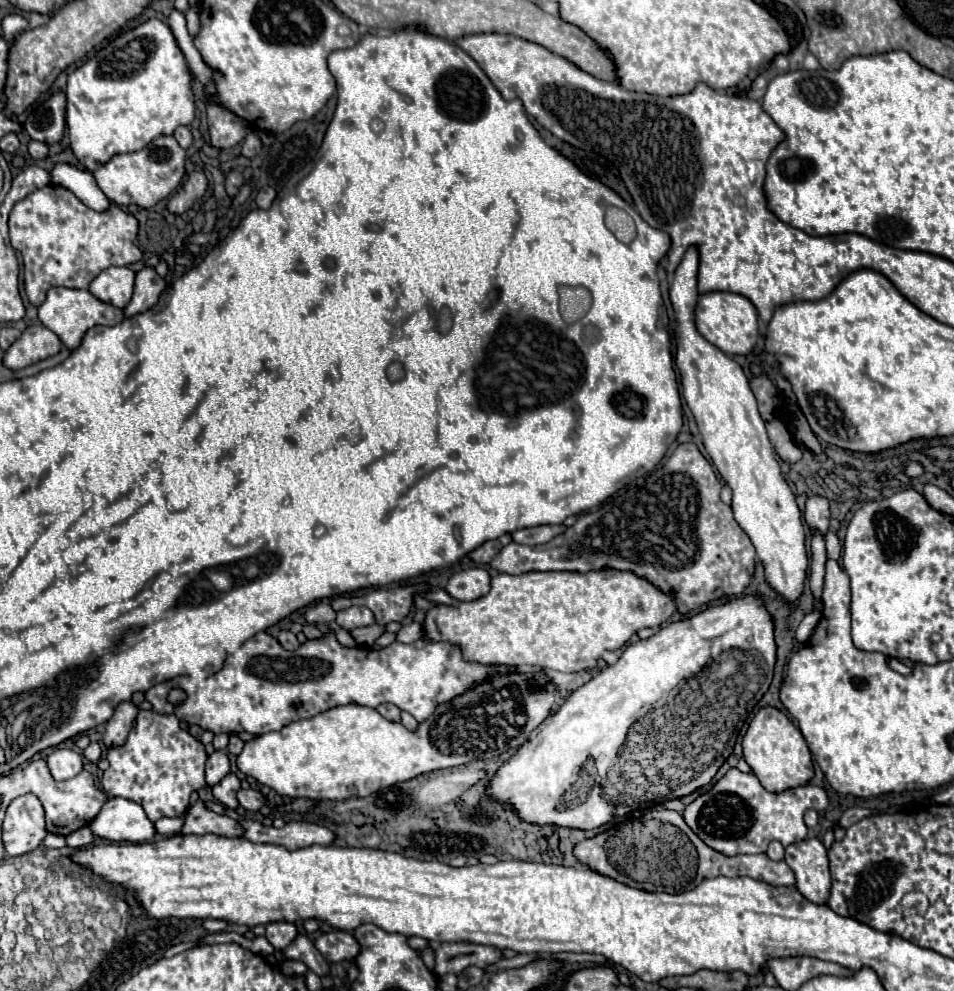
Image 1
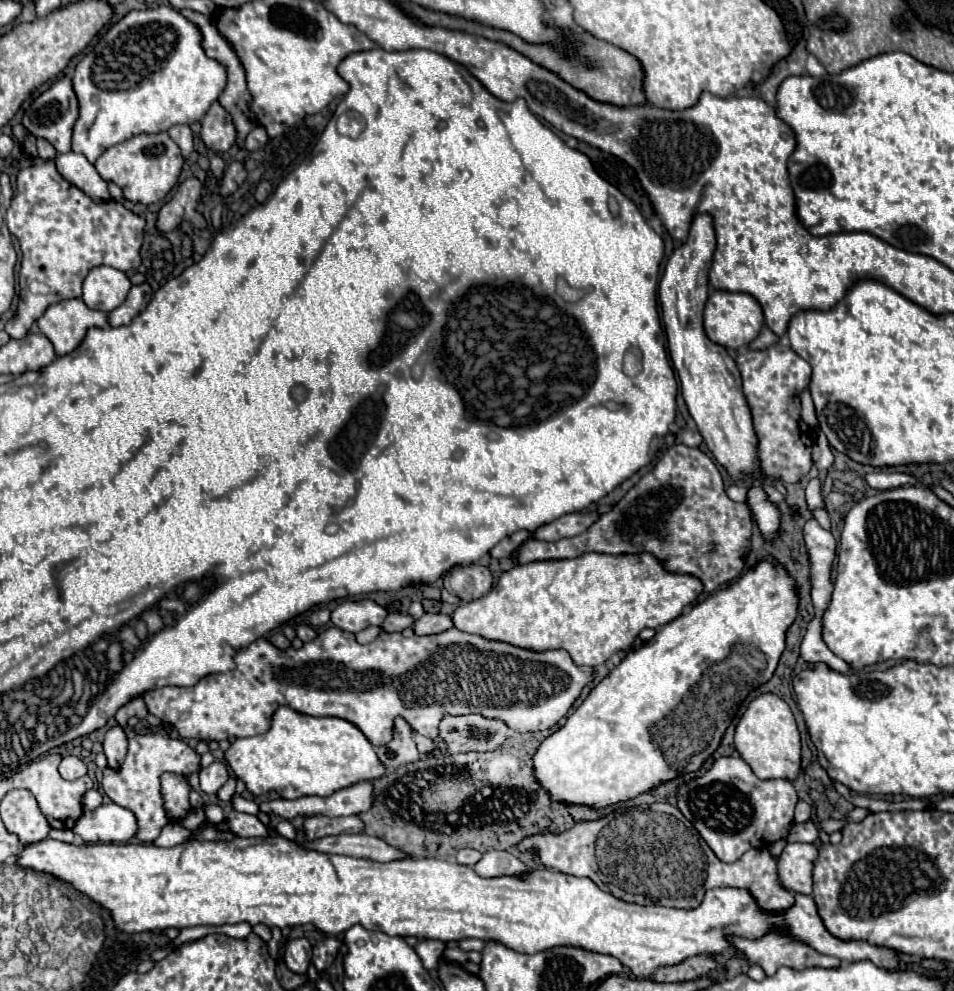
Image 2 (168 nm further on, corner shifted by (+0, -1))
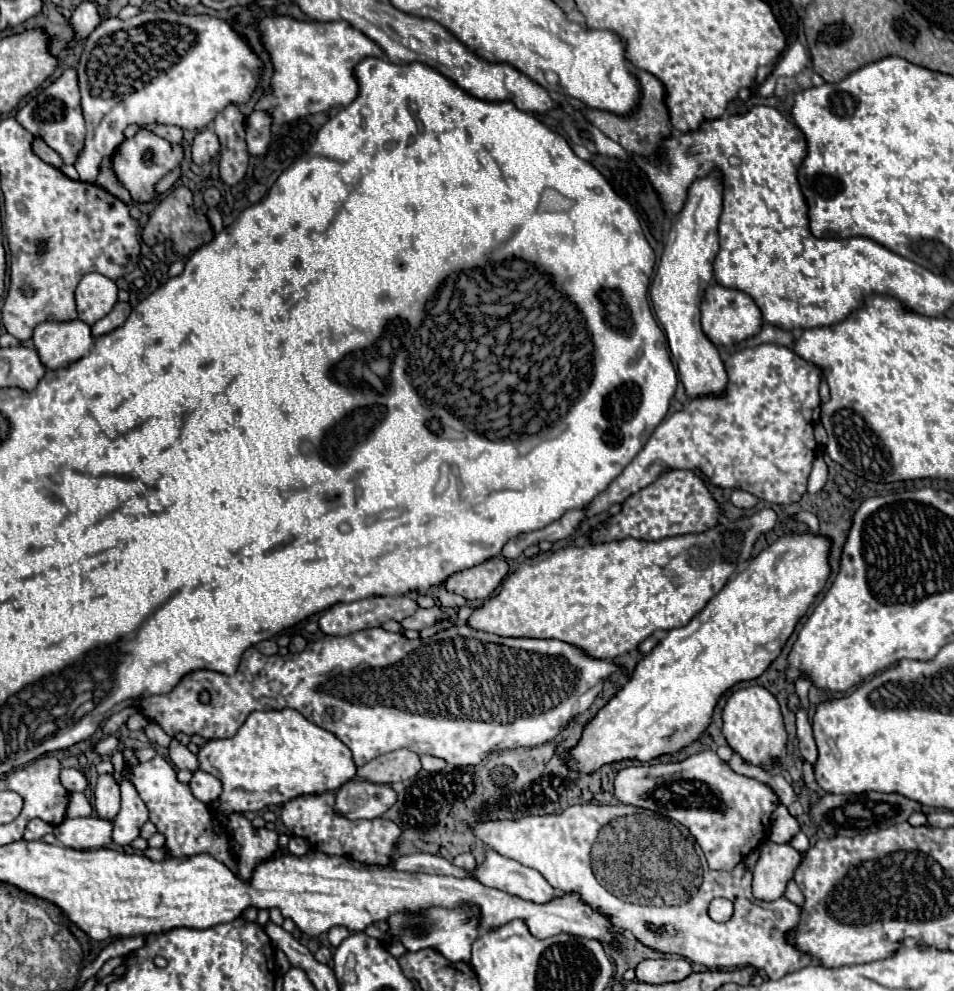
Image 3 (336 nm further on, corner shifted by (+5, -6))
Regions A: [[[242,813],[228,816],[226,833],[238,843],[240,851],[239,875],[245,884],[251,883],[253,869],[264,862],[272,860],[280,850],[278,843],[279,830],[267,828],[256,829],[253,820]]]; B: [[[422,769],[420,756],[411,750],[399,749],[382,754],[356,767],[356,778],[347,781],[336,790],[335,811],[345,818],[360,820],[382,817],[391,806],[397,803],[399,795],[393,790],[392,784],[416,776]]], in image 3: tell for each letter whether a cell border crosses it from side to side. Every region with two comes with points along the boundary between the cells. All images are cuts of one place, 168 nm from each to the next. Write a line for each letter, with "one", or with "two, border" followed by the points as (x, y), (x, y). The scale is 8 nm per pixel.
A: one
B: two, border (356, 778), (361, 777), (374, 783), (391, 785)

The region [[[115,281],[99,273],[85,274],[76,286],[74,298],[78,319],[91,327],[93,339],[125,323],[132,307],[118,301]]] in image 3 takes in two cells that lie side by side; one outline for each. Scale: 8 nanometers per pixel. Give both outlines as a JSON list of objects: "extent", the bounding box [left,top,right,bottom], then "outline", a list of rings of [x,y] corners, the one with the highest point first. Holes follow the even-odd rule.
[{"extent":[74,273,118,326],"outline":[[[99,273],[85,274],[74,293],[78,319],[93,326],[114,308],[118,302],[117,293],[115,281]]]},{"extent":[90,301,132,339],"outline":[[[118,301],[115,303],[114,308],[112,308],[111,312],[109,312],[107,316],[95,322],[93,326],[90,326],[93,339],[97,339],[99,336],[103,336],[103,334],[107,334],[108,332],[117,329],[118,326],[125,323],[125,319],[129,317],[131,311],[132,307],[128,302]]]}]

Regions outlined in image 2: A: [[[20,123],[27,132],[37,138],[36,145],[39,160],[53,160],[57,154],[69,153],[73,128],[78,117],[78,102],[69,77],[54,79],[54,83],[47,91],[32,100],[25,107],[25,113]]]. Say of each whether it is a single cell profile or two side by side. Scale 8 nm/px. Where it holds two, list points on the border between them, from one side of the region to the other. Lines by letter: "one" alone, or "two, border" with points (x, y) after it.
A: two, border (37, 138), (45, 138), (57, 153)

